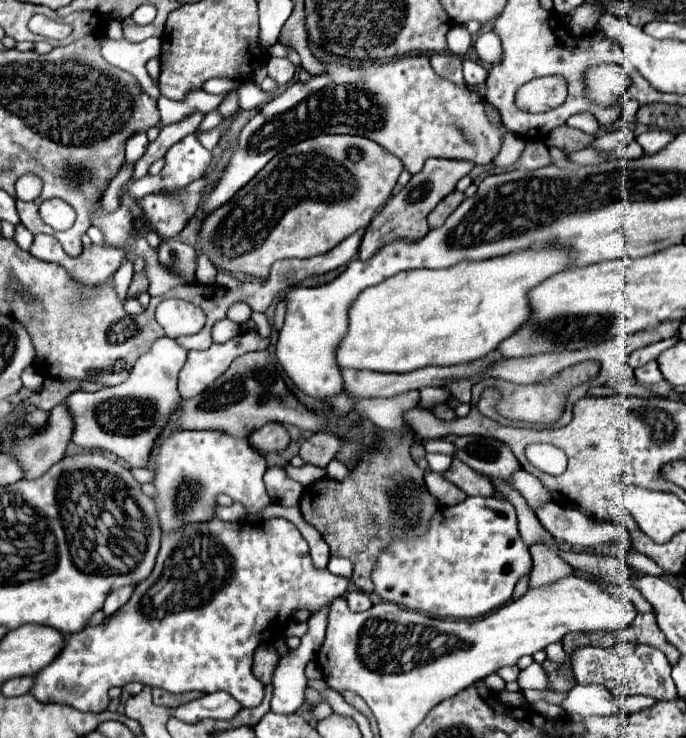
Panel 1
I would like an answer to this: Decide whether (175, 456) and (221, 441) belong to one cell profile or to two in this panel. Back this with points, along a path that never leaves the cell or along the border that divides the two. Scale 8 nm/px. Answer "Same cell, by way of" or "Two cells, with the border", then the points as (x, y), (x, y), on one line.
Same cell, by way of (200, 453)

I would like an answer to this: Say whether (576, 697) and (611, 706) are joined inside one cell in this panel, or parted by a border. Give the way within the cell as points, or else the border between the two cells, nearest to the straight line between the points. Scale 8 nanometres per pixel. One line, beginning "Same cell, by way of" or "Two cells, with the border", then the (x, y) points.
Same cell, by way of (594, 700)

